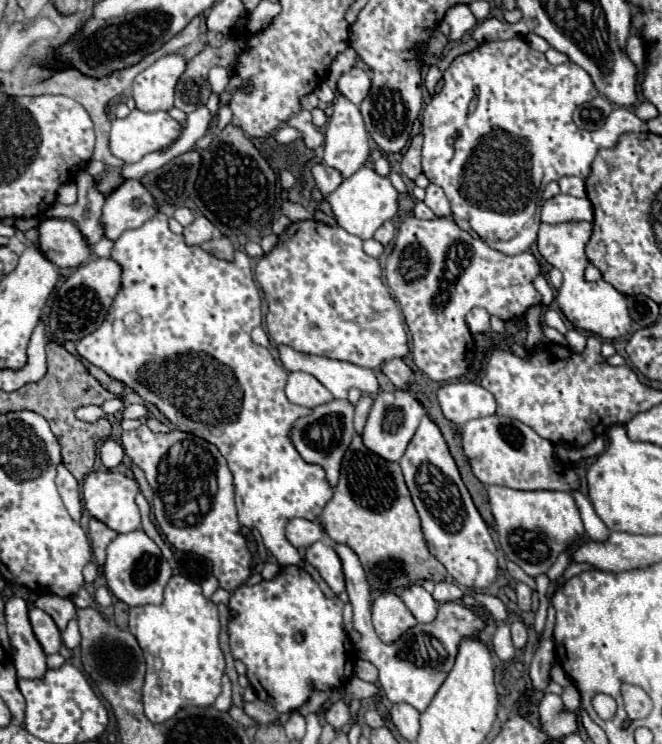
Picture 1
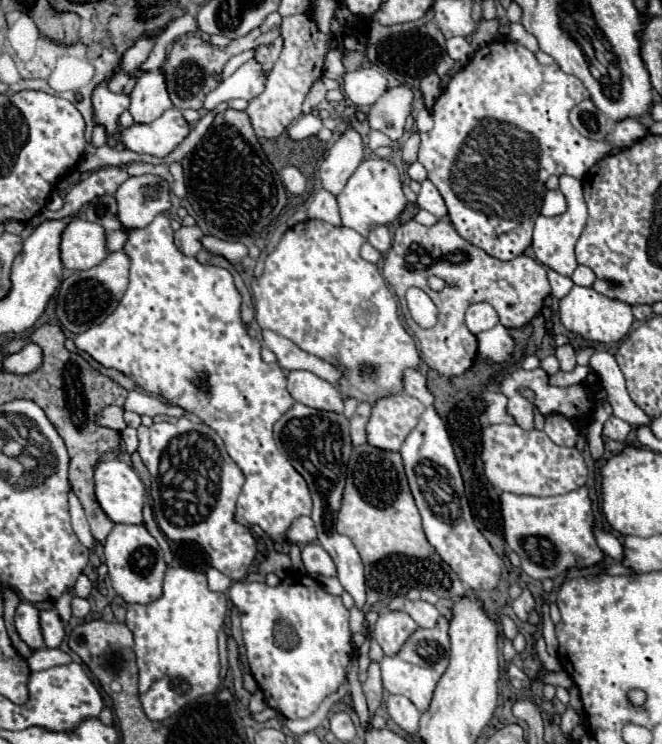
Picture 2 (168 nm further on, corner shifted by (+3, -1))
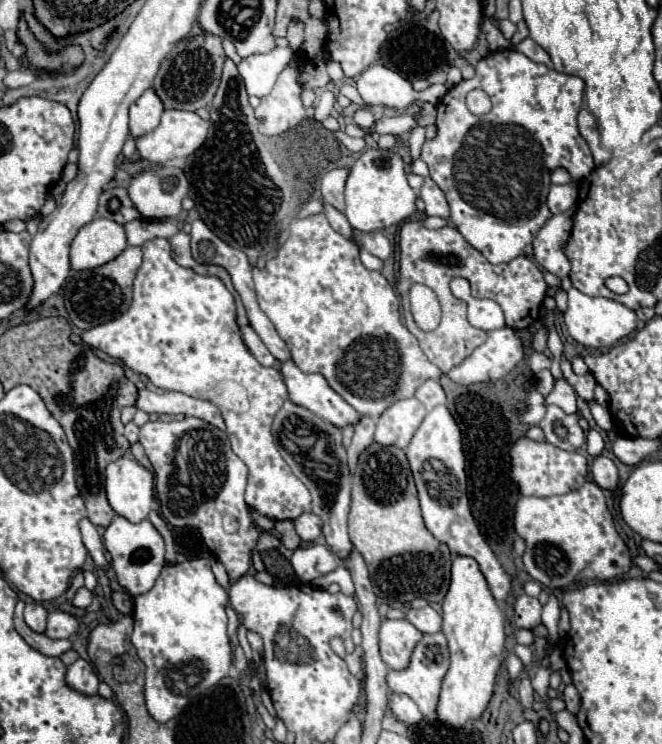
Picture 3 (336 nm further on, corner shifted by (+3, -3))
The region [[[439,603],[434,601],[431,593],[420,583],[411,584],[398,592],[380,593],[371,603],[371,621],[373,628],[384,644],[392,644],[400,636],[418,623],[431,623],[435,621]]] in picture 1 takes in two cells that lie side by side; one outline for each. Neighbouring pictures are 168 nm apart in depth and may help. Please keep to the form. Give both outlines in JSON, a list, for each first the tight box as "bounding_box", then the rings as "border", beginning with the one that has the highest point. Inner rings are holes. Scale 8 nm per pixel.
[{"bounding_box":[399,583,439,623],"border":[[[420,583],[411,584],[399,592],[402,602],[412,612],[419,623],[431,623],[435,621],[439,603],[434,601],[431,593],[421,586]]]},{"bounding_box":[371,592,419,644],"border":[[[398,592],[380,593],[371,603],[373,628],[384,644],[392,644],[419,622],[402,602]]]}]

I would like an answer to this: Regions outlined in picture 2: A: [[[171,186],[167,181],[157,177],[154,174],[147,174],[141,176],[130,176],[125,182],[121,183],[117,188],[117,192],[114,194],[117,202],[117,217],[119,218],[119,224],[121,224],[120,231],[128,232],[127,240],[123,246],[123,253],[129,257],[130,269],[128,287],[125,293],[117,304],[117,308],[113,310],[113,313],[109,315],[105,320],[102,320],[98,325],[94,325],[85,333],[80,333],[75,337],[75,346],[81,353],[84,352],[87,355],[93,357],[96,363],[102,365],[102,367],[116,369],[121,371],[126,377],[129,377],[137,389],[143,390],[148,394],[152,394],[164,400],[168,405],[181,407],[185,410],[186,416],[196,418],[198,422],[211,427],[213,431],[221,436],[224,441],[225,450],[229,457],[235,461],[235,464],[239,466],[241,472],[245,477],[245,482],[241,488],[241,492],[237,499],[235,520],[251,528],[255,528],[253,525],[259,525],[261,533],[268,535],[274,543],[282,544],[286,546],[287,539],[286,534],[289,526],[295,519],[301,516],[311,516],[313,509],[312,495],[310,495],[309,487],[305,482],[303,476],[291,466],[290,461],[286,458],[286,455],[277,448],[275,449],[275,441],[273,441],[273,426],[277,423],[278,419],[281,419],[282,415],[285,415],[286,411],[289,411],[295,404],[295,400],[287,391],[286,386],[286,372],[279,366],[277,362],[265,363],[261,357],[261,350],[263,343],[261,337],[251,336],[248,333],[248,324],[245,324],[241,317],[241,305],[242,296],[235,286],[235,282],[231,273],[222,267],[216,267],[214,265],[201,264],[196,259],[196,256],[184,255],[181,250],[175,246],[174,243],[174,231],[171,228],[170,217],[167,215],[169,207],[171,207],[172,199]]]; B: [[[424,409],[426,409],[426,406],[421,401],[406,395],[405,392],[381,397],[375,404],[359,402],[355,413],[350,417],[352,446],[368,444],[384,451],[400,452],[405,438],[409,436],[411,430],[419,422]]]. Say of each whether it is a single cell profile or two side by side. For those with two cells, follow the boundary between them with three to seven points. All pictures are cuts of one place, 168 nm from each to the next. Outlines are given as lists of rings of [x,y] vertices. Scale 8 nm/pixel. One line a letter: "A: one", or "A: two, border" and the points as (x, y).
A: two, border (166, 214), (157, 214), (145, 226), (128, 232)
B: two, border (372, 404), (370, 414), (365, 423), (366, 443)

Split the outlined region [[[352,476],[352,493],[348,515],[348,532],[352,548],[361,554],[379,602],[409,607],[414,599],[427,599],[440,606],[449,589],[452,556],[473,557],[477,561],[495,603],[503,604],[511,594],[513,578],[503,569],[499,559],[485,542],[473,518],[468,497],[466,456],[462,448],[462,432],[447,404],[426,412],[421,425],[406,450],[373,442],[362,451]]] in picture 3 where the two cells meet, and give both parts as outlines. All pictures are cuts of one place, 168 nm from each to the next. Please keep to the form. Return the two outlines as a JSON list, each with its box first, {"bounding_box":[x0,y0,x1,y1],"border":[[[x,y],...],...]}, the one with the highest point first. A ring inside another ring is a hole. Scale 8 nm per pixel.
[{"bounding_box":[406,404,513,604],"border":[[[447,404],[426,412],[421,425],[406,448],[406,457],[411,468],[420,509],[427,526],[438,541],[449,547],[452,556],[473,557],[477,561],[495,603],[503,604],[511,594],[513,578],[503,569],[499,559],[485,542],[479,526],[473,518],[468,497],[466,456],[462,448],[462,432]]]},{"bounding_box":[348,442,452,608],"border":[[[373,442],[362,451],[351,476],[352,493],[348,515],[350,541],[352,548],[365,560],[373,592],[379,602],[391,608],[392,605],[405,605],[403,608],[407,608],[414,599],[422,598],[427,599],[430,605],[440,606],[450,585],[452,553],[445,543],[438,541],[427,530],[406,450]]]}]

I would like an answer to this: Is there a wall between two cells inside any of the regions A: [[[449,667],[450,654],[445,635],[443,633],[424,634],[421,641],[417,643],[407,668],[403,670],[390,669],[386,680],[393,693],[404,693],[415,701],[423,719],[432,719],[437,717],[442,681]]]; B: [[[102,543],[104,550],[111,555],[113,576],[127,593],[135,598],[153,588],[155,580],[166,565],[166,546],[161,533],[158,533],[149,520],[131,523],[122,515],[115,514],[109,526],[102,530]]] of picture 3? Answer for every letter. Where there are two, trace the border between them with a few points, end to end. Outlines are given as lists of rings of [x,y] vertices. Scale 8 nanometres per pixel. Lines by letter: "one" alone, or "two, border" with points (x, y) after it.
A: one
B: one

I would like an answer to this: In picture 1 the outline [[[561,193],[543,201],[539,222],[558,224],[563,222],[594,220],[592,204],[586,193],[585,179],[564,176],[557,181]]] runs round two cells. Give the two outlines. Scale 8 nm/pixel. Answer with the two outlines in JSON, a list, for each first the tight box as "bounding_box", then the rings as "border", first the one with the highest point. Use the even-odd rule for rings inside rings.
[{"bounding_box":[557,176,587,198],"border":[[[564,176],[557,181],[561,188],[561,193],[575,198],[587,198],[585,179],[578,176]]]},{"bounding_box":[539,193,594,224],"border":[[[560,193],[553,198],[543,201],[540,209],[539,222],[558,224],[563,222],[594,220],[592,204],[587,198],[575,198]]]}]

